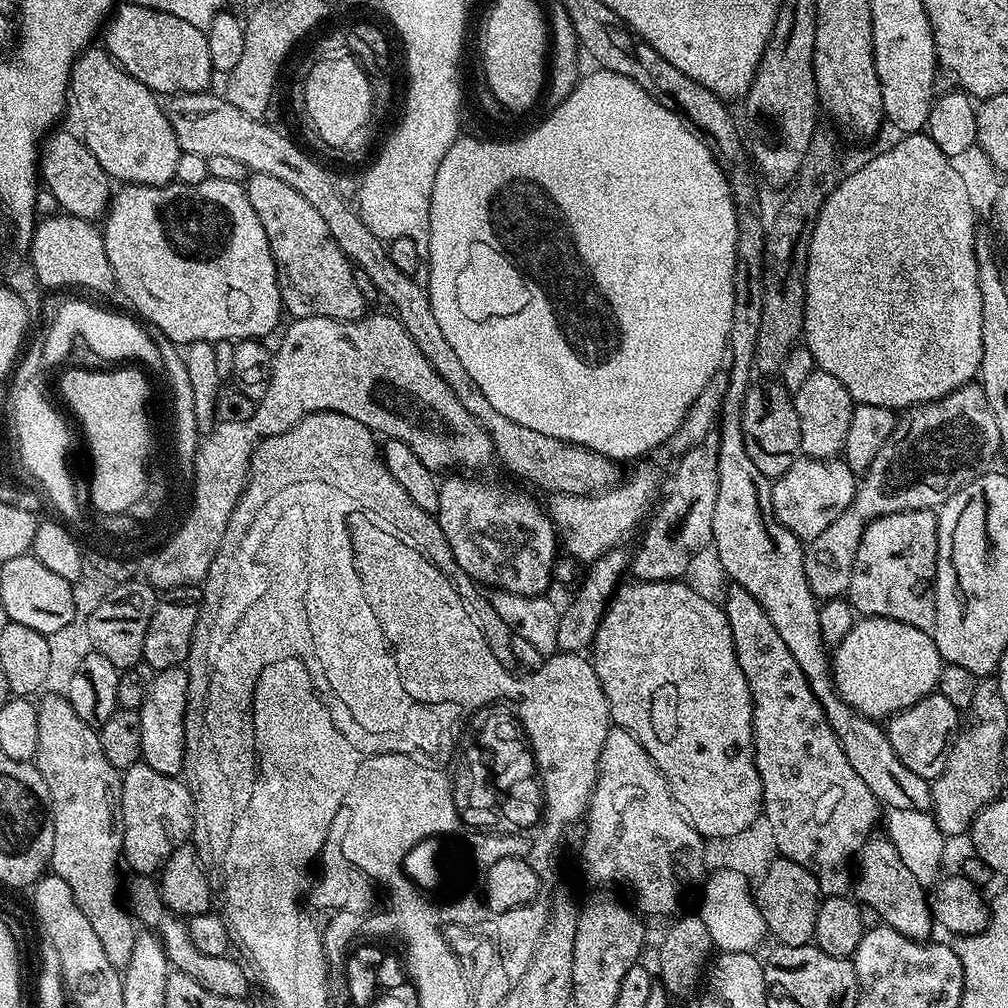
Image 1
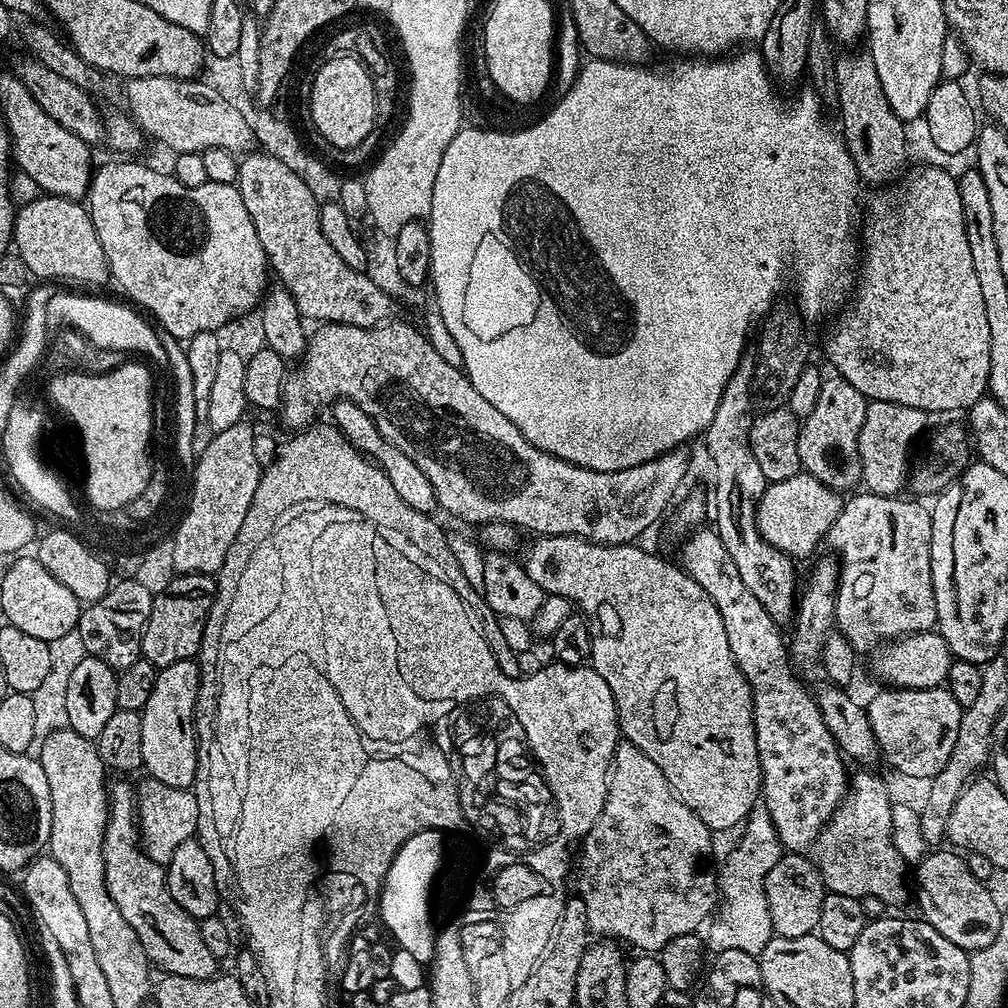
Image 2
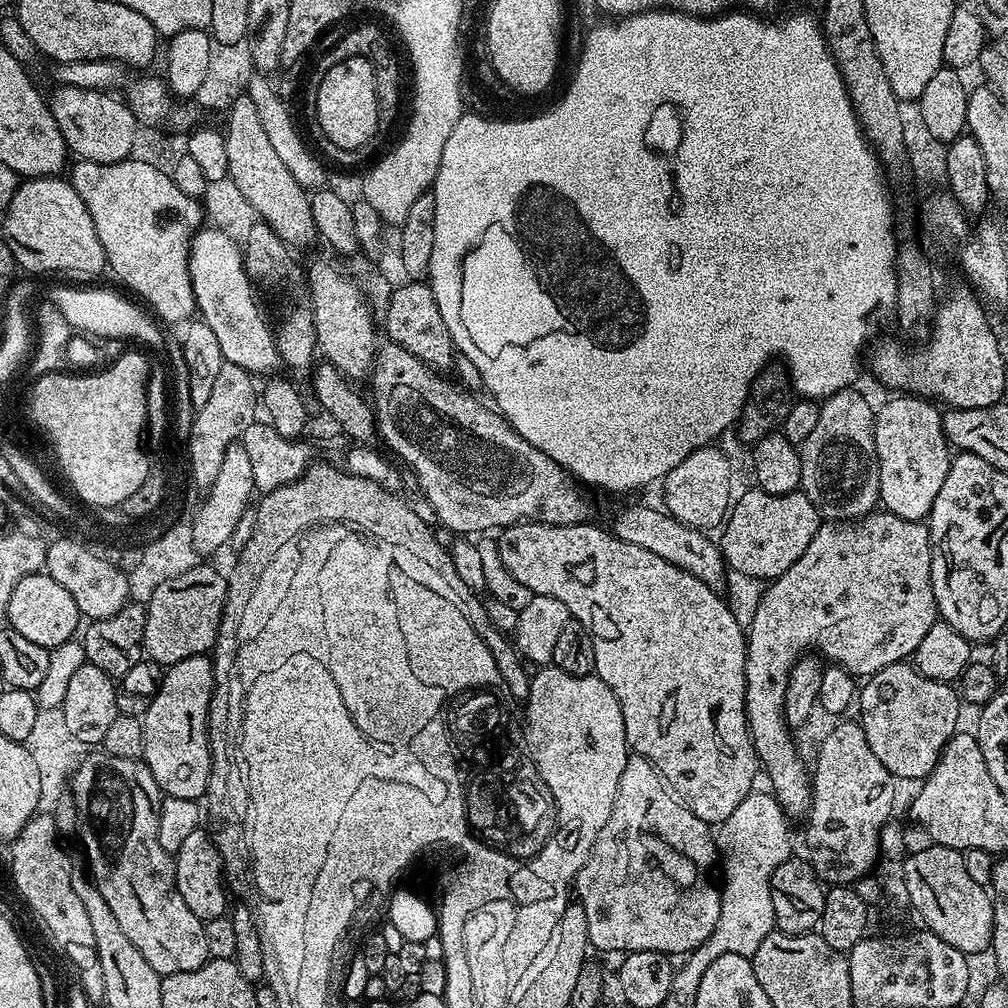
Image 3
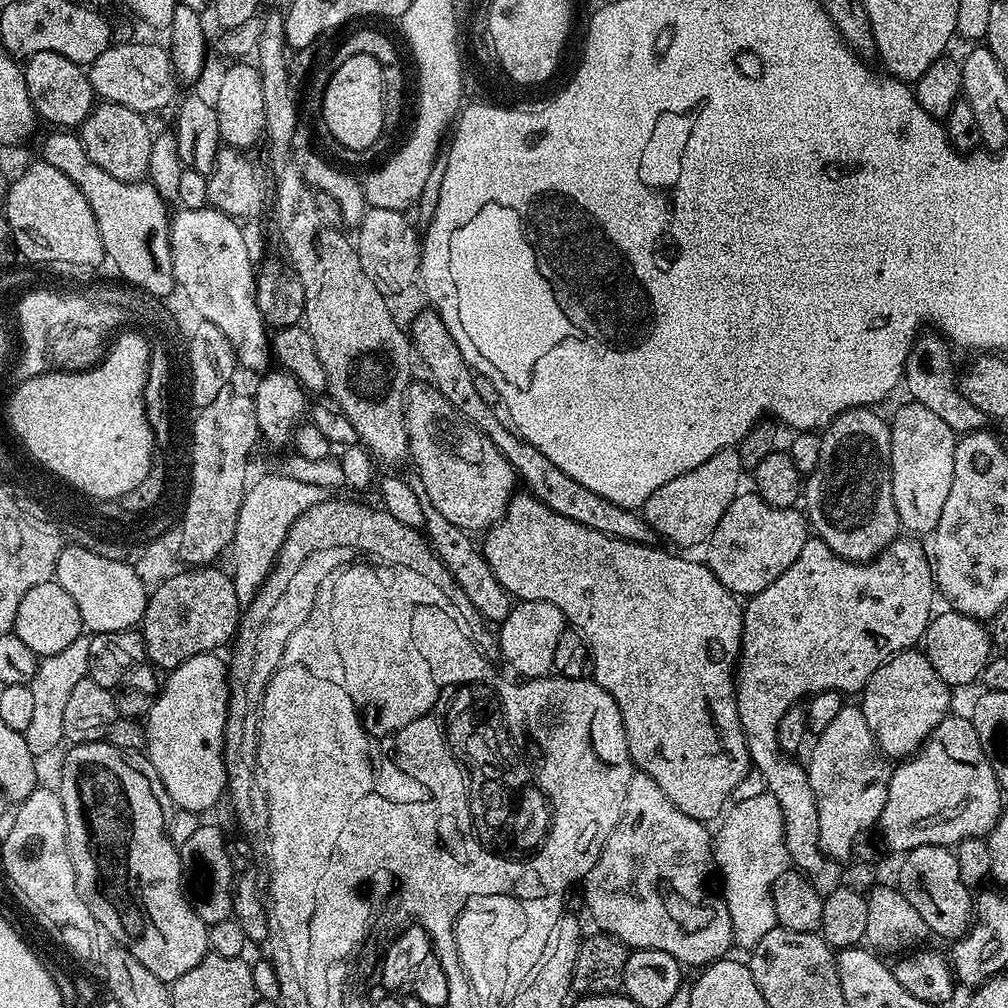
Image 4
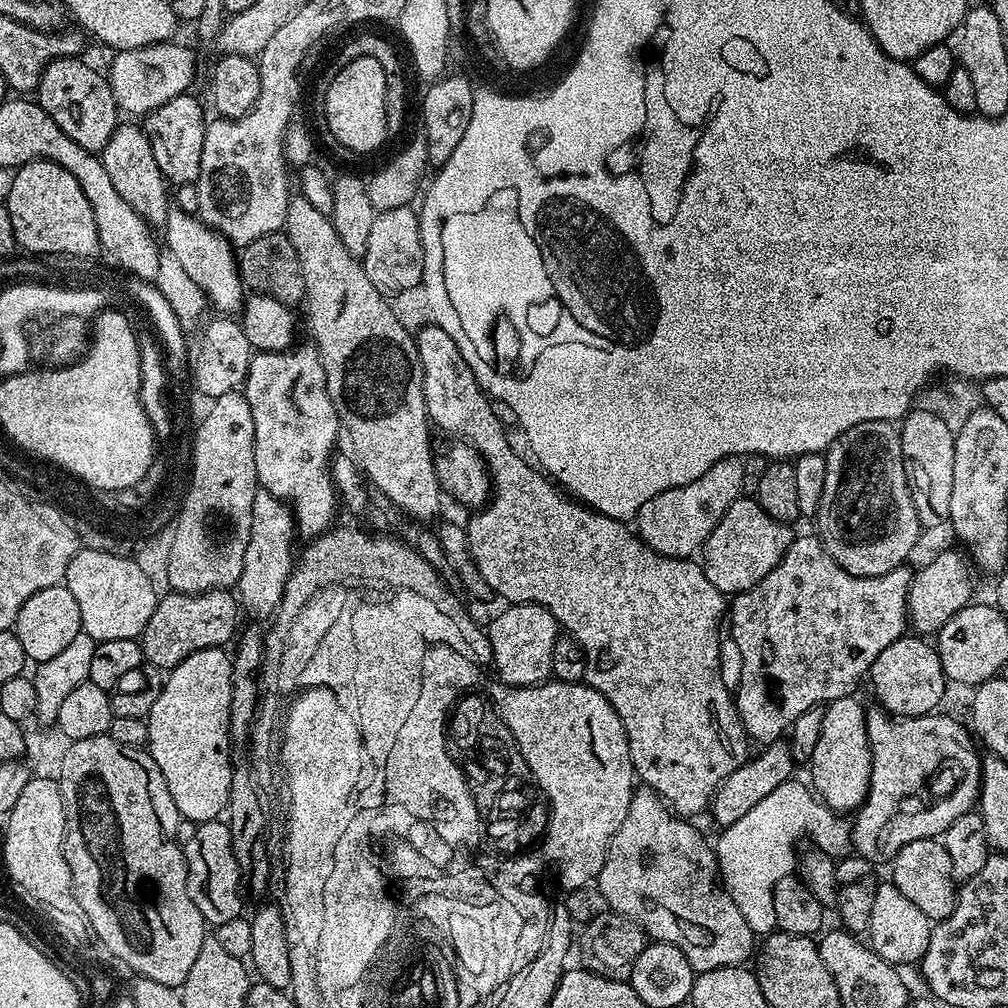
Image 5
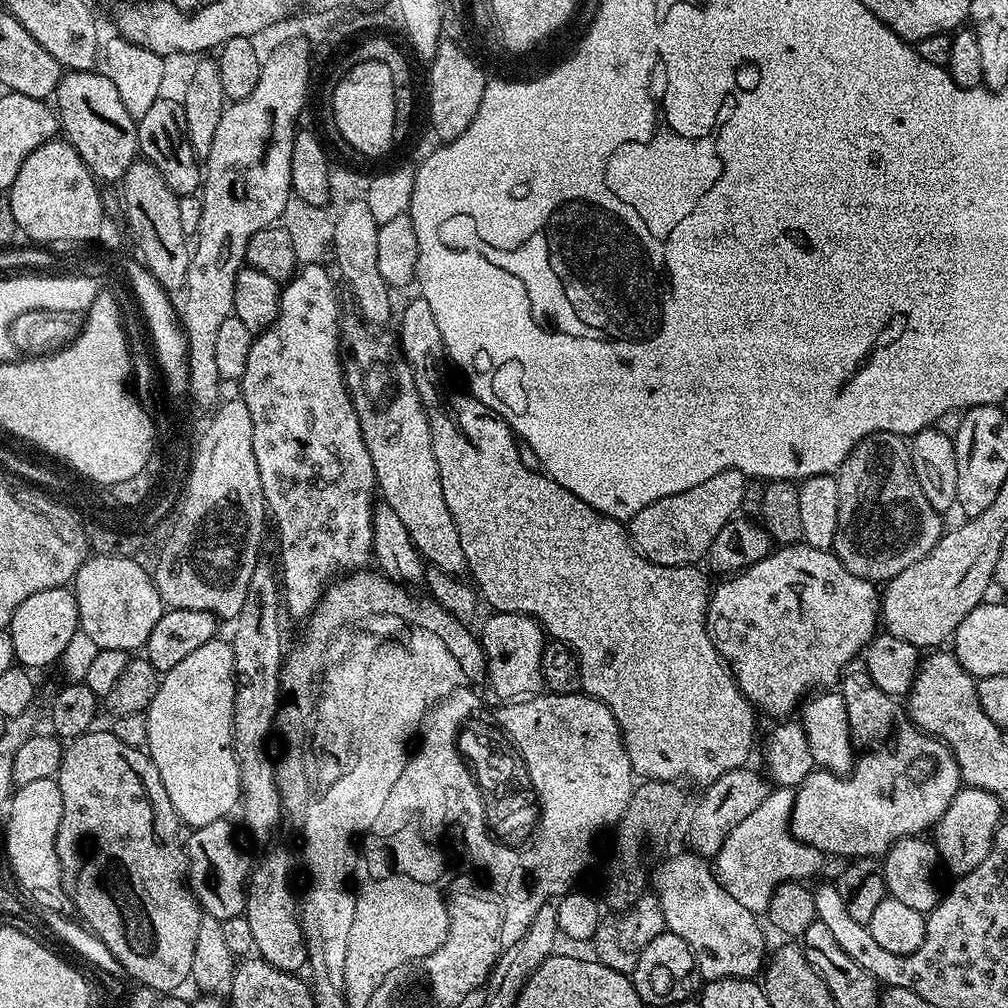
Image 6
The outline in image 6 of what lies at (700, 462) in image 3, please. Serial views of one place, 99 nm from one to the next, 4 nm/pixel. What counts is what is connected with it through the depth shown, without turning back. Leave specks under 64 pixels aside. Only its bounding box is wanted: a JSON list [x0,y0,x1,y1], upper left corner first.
[628,468,748,568]

